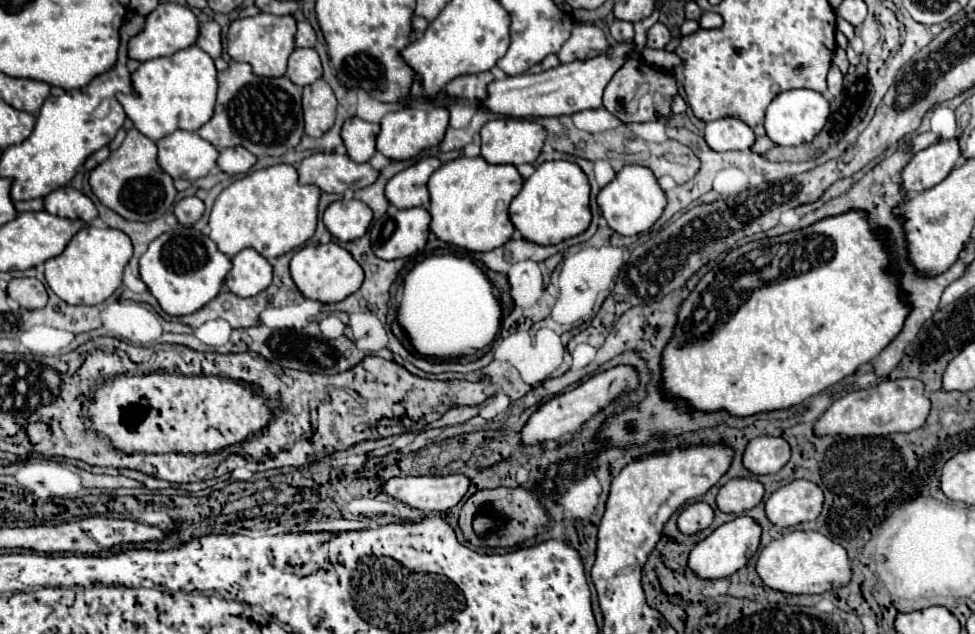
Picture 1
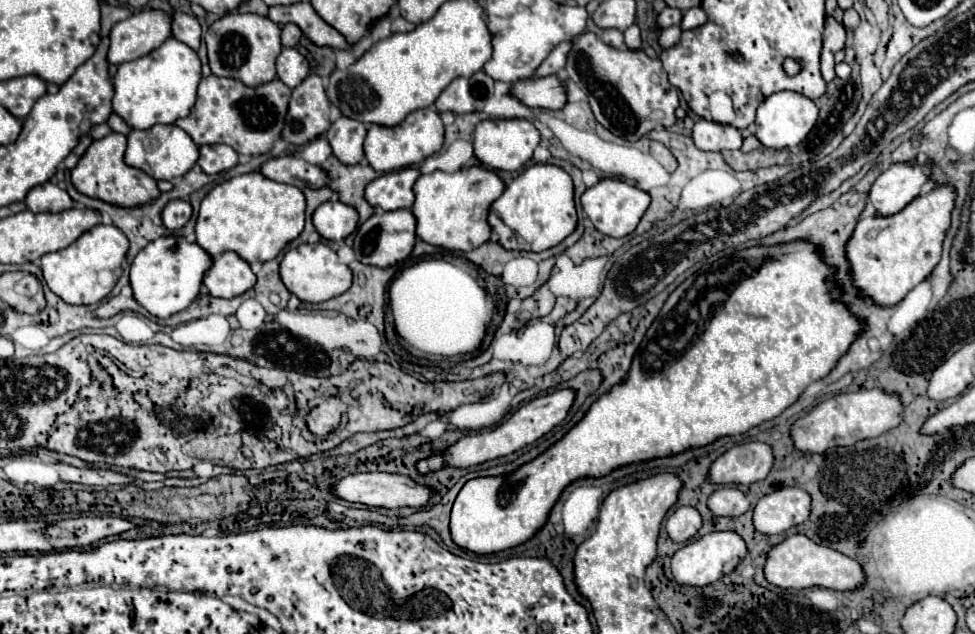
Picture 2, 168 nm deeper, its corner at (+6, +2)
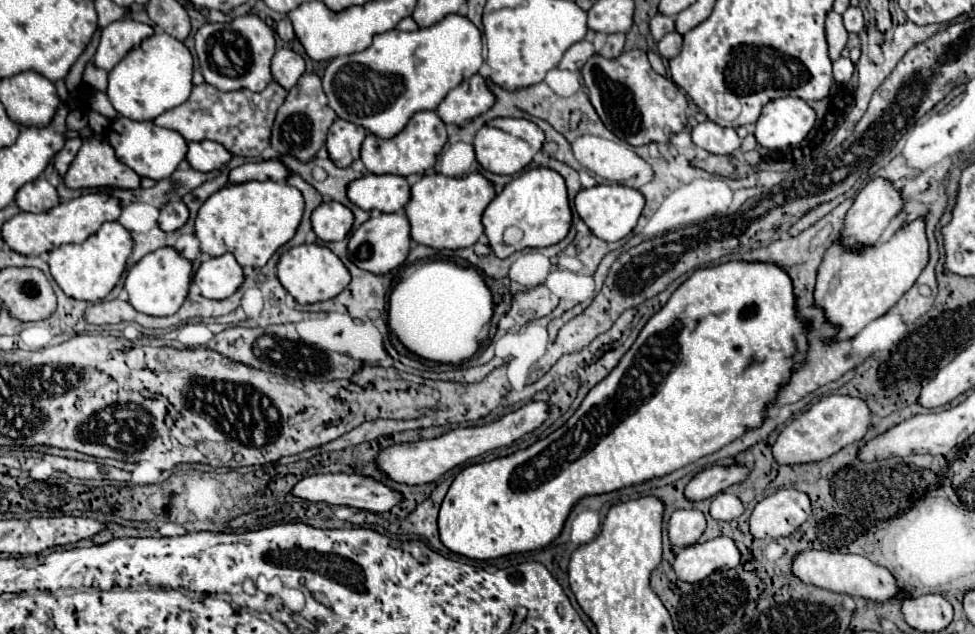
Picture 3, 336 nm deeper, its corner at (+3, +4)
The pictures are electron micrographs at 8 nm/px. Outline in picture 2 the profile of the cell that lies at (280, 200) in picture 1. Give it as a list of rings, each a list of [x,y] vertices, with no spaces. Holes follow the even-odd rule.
[[[260,173],[238,175],[234,179],[228,179],[224,183],[216,185],[202,199],[198,219],[196,219],[196,243],[212,257],[218,257],[226,251],[234,251],[248,263],[254,263],[254,261],[264,263],[264,261],[274,259],[290,241],[294,241],[302,233],[304,209],[306,209],[306,199],[298,187],[270,181],[270,179],[262,177]]]

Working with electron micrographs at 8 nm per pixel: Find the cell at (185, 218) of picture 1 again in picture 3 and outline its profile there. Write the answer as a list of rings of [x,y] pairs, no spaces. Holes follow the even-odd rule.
[[[171,201],[161,209],[161,217],[159,217],[159,227],[163,231],[177,231],[187,223],[189,217],[189,209],[183,201]]]

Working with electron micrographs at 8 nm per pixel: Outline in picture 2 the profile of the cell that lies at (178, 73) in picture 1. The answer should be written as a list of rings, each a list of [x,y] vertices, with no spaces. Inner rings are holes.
[[[168,37],[158,49],[150,51],[148,55],[122,63],[112,79],[114,85],[114,97],[112,97],[112,111],[118,113],[132,129],[148,129],[156,123],[174,123],[178,117],[188,115],[188,111],[192,109],[192,103],[196,101],[196,87],[202,79],[202,71],[200,71],[200,59],[196,55],[194,49],[190,49],[188,45]]]

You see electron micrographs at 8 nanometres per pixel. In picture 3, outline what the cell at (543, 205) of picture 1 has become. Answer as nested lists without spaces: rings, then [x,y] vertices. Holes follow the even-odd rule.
[[[535,167],[535,169],[529,169],[529,171],[521,173],[519,177],[515,177],[489,203],[489,207],[483,213],[485,235],[489,237],[491,249],[501,259],[505,259],[511,253],[521,251],[525,247],[539,249],[539,247],[549,247],[549,245],[559,243],[561,239],[567,237],[569,227],[571,227],[571,219],[573,219],[573,215],[571,215],[571,207],[569,207],[565,179],[557,171],[545,169],[545,167]],[[511,225],[515,225],[523,231],[523,239],[513,247],[505,247],[503,245],[503,231],[505,231],[505,227],[511,227]]]

